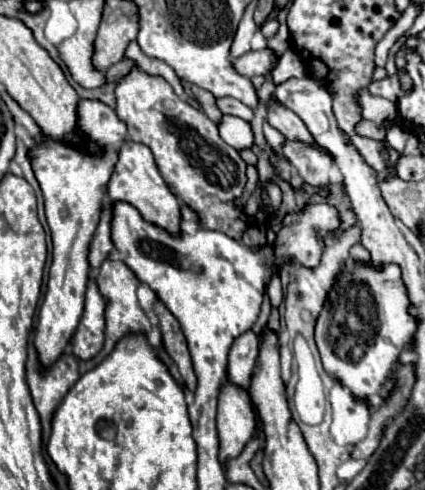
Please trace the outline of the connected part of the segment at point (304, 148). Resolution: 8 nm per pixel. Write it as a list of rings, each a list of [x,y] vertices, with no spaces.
[[[285,140],[281,152],[289,160],[289,164],[295,166],[297,174],[303,178],[305,184],[315,188],[331,184],[329,172],[333,168],[333,160],[321,148],[299,140]]]

